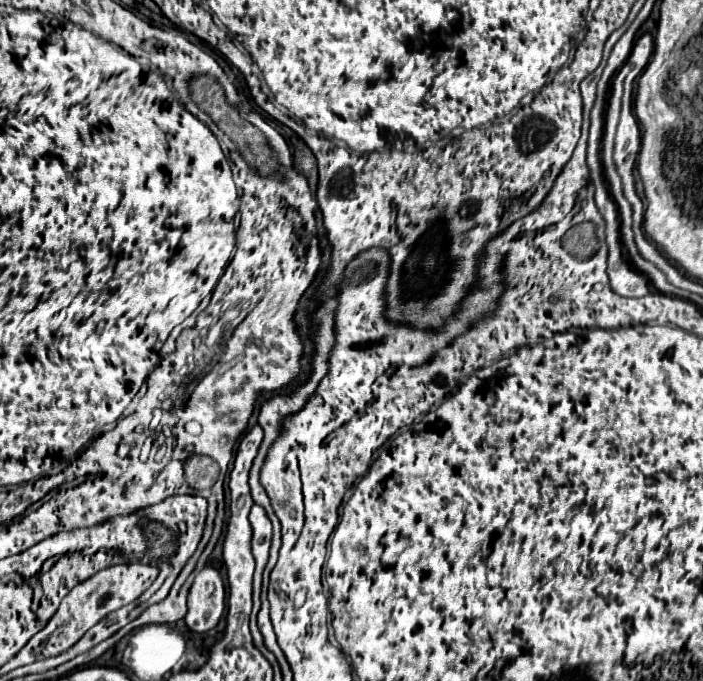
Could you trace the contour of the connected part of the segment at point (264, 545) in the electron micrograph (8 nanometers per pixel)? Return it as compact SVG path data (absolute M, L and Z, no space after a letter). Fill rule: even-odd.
M254 509L250 511L250 525L252 525L252 555L256 561L256 573L254 573L254 591L260 591L260 581L262 581L262 571L268 561L268 549L270 549L270 539L272 539L272 525L270 519L266 517L264 509Z

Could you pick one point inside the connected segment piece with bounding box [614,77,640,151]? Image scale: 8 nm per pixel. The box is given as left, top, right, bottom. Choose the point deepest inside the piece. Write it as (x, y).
(627, 135)

